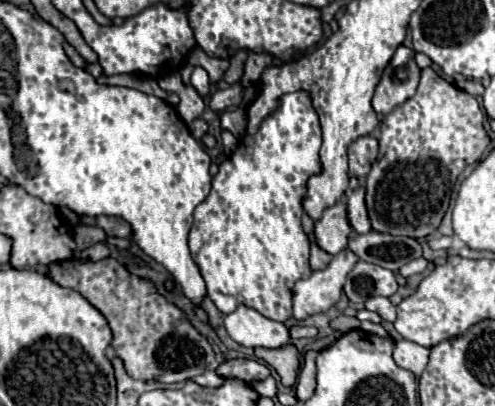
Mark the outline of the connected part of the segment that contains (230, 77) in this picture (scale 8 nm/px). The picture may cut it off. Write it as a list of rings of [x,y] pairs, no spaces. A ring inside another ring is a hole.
[[[241,50],[239,54],[235,54],[235,56],[231,58],[231,66],[229,66],[229,70],[225,72],[225,76],[223,76],[223,80],[225,80],[227,84],[235,84],[235,82],[241,80],[245,60],[247,60],[247,52],[245,52],[245,50]]]

